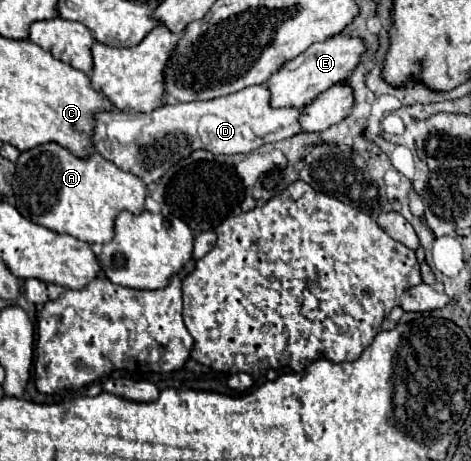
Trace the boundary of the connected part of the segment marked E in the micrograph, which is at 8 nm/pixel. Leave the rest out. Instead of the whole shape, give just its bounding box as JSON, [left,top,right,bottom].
[269,34,367,108]

